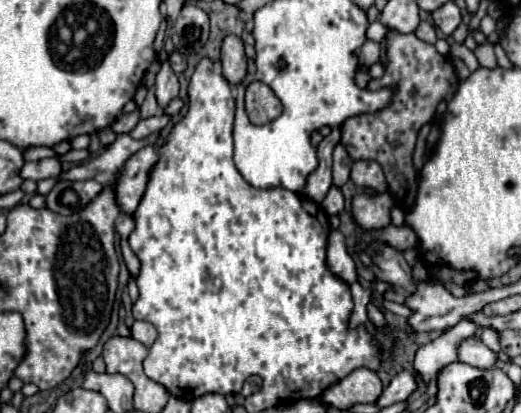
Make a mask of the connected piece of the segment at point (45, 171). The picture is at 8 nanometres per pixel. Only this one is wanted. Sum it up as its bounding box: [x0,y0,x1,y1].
[20,157,60,181]

